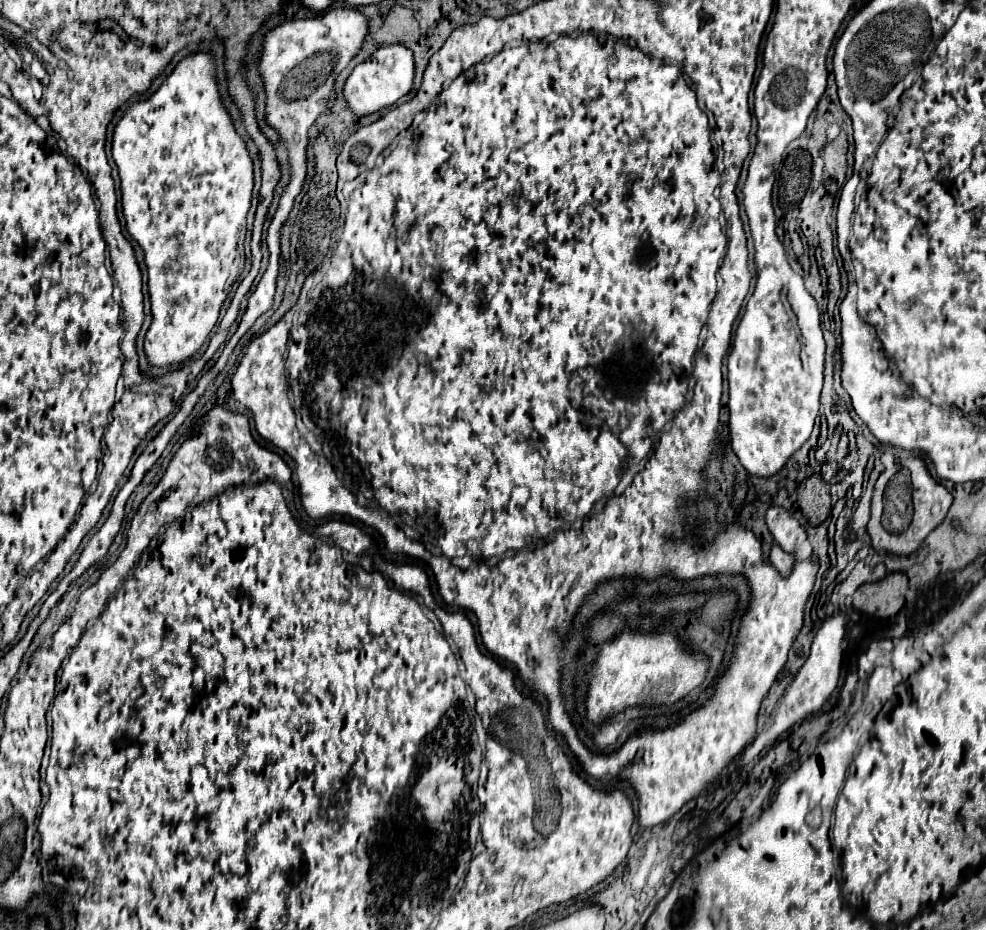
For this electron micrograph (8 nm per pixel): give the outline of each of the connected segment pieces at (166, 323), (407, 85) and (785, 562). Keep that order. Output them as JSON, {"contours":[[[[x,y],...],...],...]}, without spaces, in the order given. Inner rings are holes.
{"contours":[[[[196,51],[188,57],[184,57],[174,71],[162,81],[162,85],[158,87],[156,93],[152,93],[148,99],[140,99],[134,101],[124,117],[116,123],[114,127],[114,135],[112,135],[112,157],[118,165],[118,173],[120,173],[120,187],[122,187],[122,207],[124,207],[124,217],[126,217],[126,225],[128,225],[128,233],[140,243],[140,247],[144,249],[144,259],[146,259],[146,267],[148,267],[148,293],[150,293],[150,303],[152,303],[152,325],[144,337],[144,353],[150,365],[154,367],[164,367],[164,365],[174,365],[174,363],[182,363],[186,359],[190,359],[208,339],[212,327],[218,321],[218,313],[222,303],[228,297],[228,291],[232,287],[234,281],[238,281],[242,267],[244,267],[244,249],[240,249],[238,243],[238,235],[242,225],[246,223],[246,215],[250,211],[252,205],[252,189],[254,189],[254,167],[252,167],[252,157],[246,149],[246,141],[236,133],[234,129],[234,121],[232,115],[228,113],[226,105],[222,103],[220,91],[218,91],[218,83],[216,83],[216,59],[212,51]]],[[[400,43],[388,45],[388,47],[380,47],[366,61],[356,65],[352,75],[348,77],[348,81],[344,85],[348,107],[356,115],[364,117],[364,115],[370,115],[374,111],[380,111],[384,107],[394,105],[400,97],[404,97],[412,89],[414,71],[416,71],[416,65],[414,65],[412,49],[408,49],[408,47],[400,45]]],[[[772,543],[772,549],[770,549],[770,563],[776,567],[776,571],[780,575],[788,575],[796,563],[796,555],[794,553],[788,553],[784,551],[778,543]]]]}

